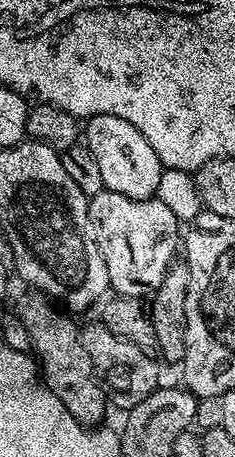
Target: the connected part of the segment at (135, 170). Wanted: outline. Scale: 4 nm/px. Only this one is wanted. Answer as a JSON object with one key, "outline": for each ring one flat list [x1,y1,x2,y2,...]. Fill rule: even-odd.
{"outline":[[119,115,90,117,83,129,83,141,99,162,99,172,103,174,106,189,136,201,147,201,158,196,157,188,163,172,159,155,151,151,151,143,147,143,147,139,143,139,143,135,139,135,127,119,119,119]]}

